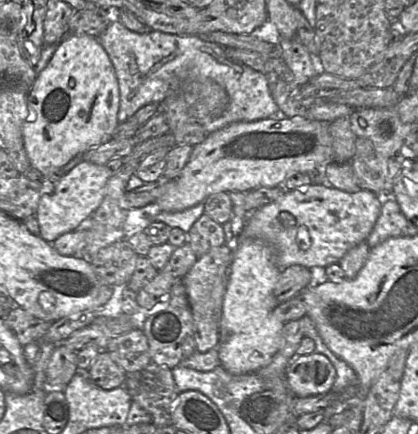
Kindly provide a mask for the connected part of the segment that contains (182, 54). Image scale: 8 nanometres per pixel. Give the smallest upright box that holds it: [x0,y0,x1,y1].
[96,20,286,136]

